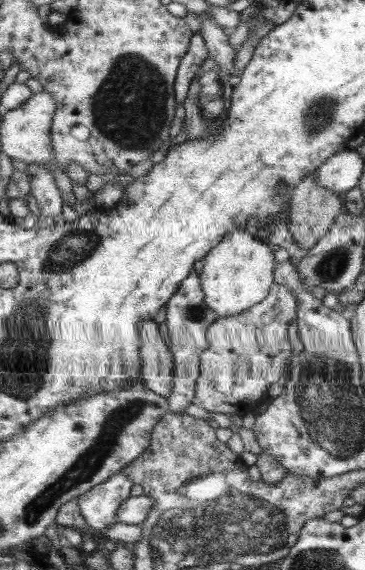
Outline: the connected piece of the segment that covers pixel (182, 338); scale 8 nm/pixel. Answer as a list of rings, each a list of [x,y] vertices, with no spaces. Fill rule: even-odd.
[[[193,272],[177,293],[170,298],[166,306],[166,321],[164,330],[170,336],[171,352],[174,356],[174,393],[168,398],[170,410],[174,413],[184,413],[183,408],[194,402],[196,386],[201,376],[202,354],[210,347],[208,337],[209,327],[216,321],[217,312],[206,303],[206,294],[203,290],[200,274]]]

